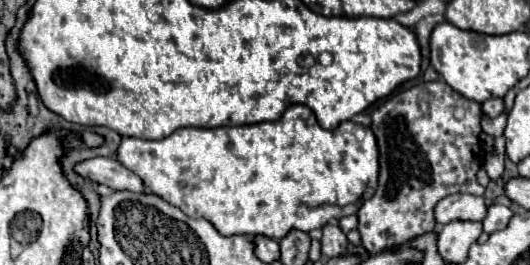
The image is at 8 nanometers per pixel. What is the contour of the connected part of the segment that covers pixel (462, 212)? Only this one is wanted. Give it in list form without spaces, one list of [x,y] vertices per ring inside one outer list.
[[[455,193],[437,203],[435,221],[439,225],[451,223],[451,221],[483,221],[485,213],[487,213],[487,207],[483,197]]]

